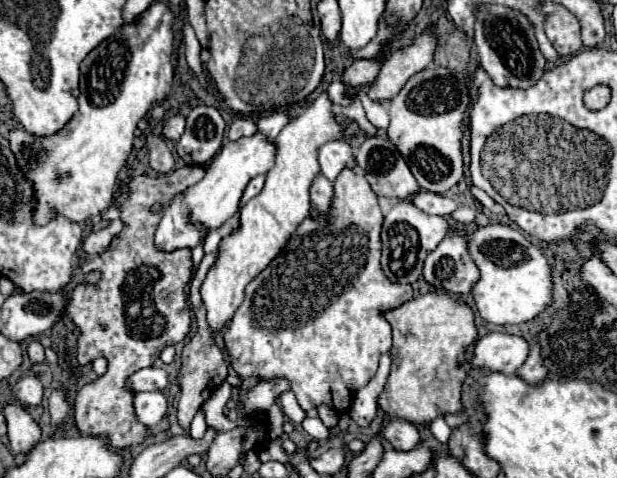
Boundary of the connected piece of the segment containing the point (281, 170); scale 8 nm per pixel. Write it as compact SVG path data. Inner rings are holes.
M327 91L319 93L317 99L305 109L303 115L299 115L295 121L291 121L287 127L283 127L283 131L277 135L275 143L277 143L277 157L275 157L275 165L269 169L269 173L265 175L265 187L263 191L253 197L239 213L241 213L241 227L239 231L235 231L233 235L225 237L219 245L219 257L213 265L213 269L209 271L207 279L203 281L201 287L201 297L203 303L207 307L207 321L209 327L215 331L221 331L223 325L233 317L233 313L239 309L239 305L243 303L243 291L247 287L249 281L253 281L285 247L285 243L289 243L293 231L297 231L297 227L301 225L303 219L311 217L311 207L309 207L309 187L313 183L313 179L317 175L321 175L321 167L317 161L317 151L323 143L329 141L341 141L341 139L355 139L359 133L359 125L357 121L341 121L337 119L337 115L333 115L331 111L331 99L327 95Z

